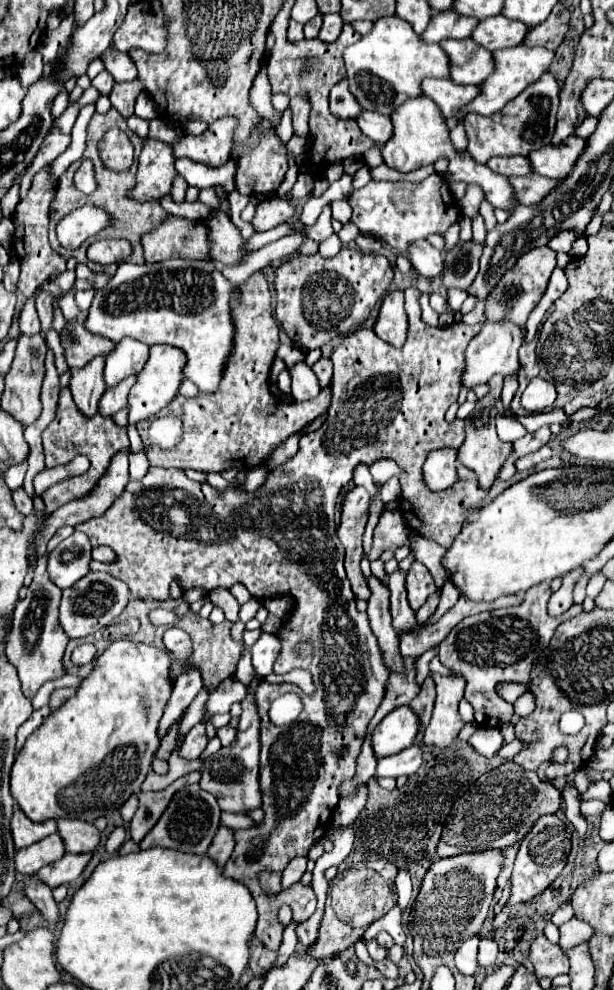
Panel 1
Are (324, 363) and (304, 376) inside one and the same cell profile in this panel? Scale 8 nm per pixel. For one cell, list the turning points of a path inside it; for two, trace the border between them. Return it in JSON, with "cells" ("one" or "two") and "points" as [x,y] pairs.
{"cells":"two","points":[[312,367],[313,372],[315,372],[315,374],[317,375],[319,384],[321,385],[322,389]]}

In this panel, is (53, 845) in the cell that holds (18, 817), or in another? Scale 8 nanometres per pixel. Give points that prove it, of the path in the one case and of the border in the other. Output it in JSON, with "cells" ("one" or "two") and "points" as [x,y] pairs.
{"cells":"two","points":[[16,849],[35,845],[35,842],[39,842],[39,840],[46,838],[49,834],[57,833]]}

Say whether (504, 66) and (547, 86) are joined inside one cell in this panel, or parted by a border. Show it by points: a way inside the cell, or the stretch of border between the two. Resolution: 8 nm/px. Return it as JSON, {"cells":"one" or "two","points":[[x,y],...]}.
{"cells":"two","points":[[502,109],[503,106],[507,105],[507,102],[516,98],[517,94],[526,90],[527,86],[538,81],[548,71]]}

